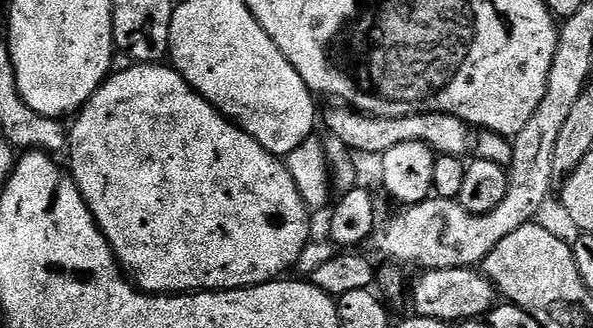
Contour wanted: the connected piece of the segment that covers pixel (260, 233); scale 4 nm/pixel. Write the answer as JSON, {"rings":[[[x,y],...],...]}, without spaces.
{"rings":[[[130,64],[127,65],[127,67],[127,70],[120,71],[121,69],[119,69],[117,72],[111,73],[104,85],[91,96],[88,100],[88,104],[83,106],[73,119],[73,122],[75,121],[74,127],[71,125],[68,130],[68,155],[70,154],[70,166],[68,165],[68,170],[73,177],[75,184],[80,188],[80,192],[84,196],[84,200],[92,212],[92,216],[98,221],[98,227],[104,232],[108,244],[113,248],[114,254],[118,257],[118,265],[122,267],[130,281],[134,283],[135,287],[141,290],[144,294],[152,294],[155,296],[197,294],[204,290],[243,290],[245,286],[258,286],[262,282],[273,282],[281,279],[283,275],[285,275],[282,273],[284,273],[289,266],[290,269],[297,267],[300,252],[304,252],[306,243],[311,241],[312,238],[312,234],[310,234],[310,218],[312,218],[312,214],[311,211],[307,210],[304,200],[300,196],[300,188],[296,188],[296,180],[292,180],[292,176],[288,172],[285,161],[283,161],[279,155],[267,152],[267,150],[265,150],[255,138],[248,136],[241,128],[239,128],[239,126],[235,126],[233,122],[223,118],[221,112],[215,110],[212,103],[205,102],[205,100],[203,100],[203,98],[199,96],[199,94],[197,94],[196,91],[185,82],[185,80],[183,80],[182,75],[169,65]]]}

